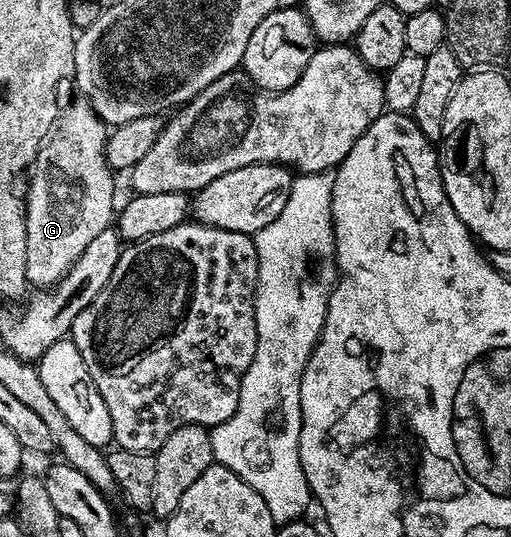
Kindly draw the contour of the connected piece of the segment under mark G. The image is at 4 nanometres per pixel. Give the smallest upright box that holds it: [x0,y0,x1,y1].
[27,99,115,286]

